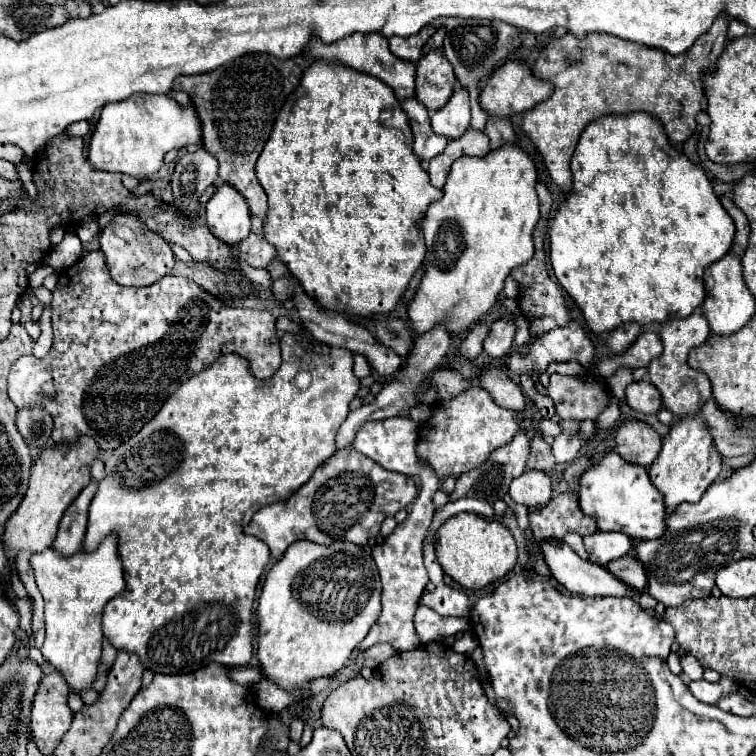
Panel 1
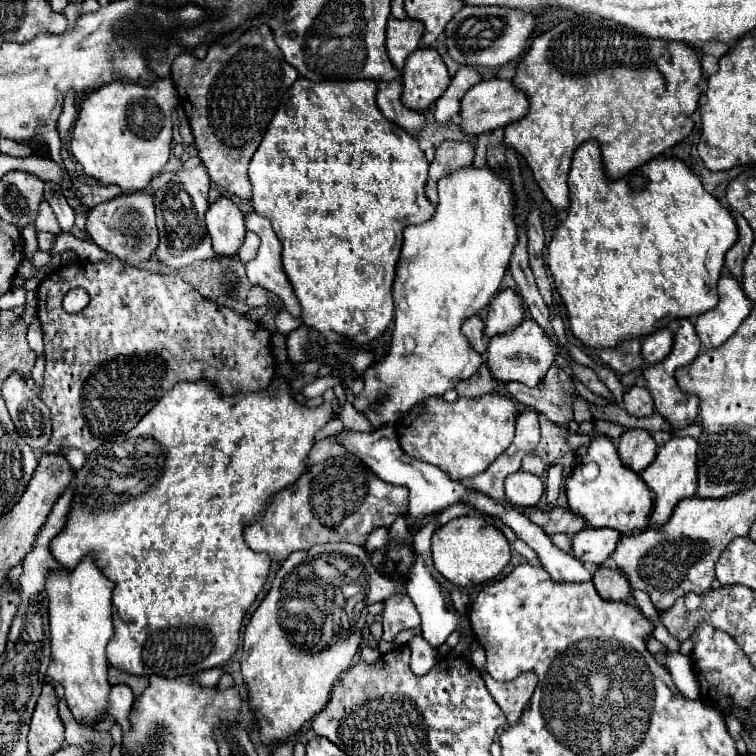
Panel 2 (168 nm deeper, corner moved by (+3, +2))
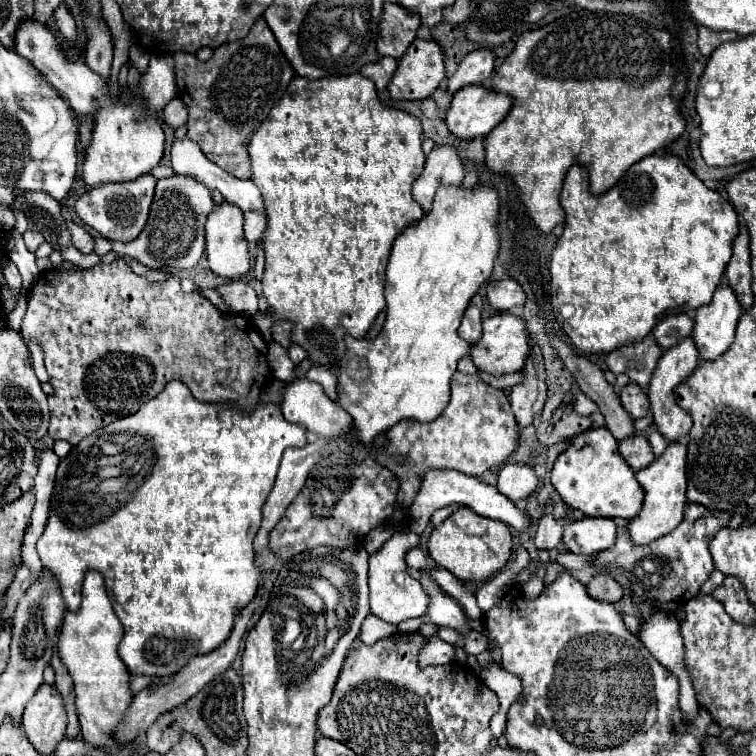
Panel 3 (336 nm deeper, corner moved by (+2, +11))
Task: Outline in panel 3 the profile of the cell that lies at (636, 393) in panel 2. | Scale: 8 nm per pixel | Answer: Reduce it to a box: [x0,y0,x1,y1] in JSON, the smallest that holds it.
[619,382,649,418]

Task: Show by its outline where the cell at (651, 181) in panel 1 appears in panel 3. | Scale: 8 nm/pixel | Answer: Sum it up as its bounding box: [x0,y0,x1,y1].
[549,156,737,352]

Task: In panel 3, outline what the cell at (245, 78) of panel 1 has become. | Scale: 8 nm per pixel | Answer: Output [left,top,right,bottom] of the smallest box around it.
[173,18,295,180]

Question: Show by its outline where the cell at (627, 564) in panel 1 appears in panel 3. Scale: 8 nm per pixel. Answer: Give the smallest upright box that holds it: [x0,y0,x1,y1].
[587,574,623,602]

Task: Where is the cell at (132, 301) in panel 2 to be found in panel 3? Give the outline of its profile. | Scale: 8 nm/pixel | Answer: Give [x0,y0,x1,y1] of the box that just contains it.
[21,258,269,446]

